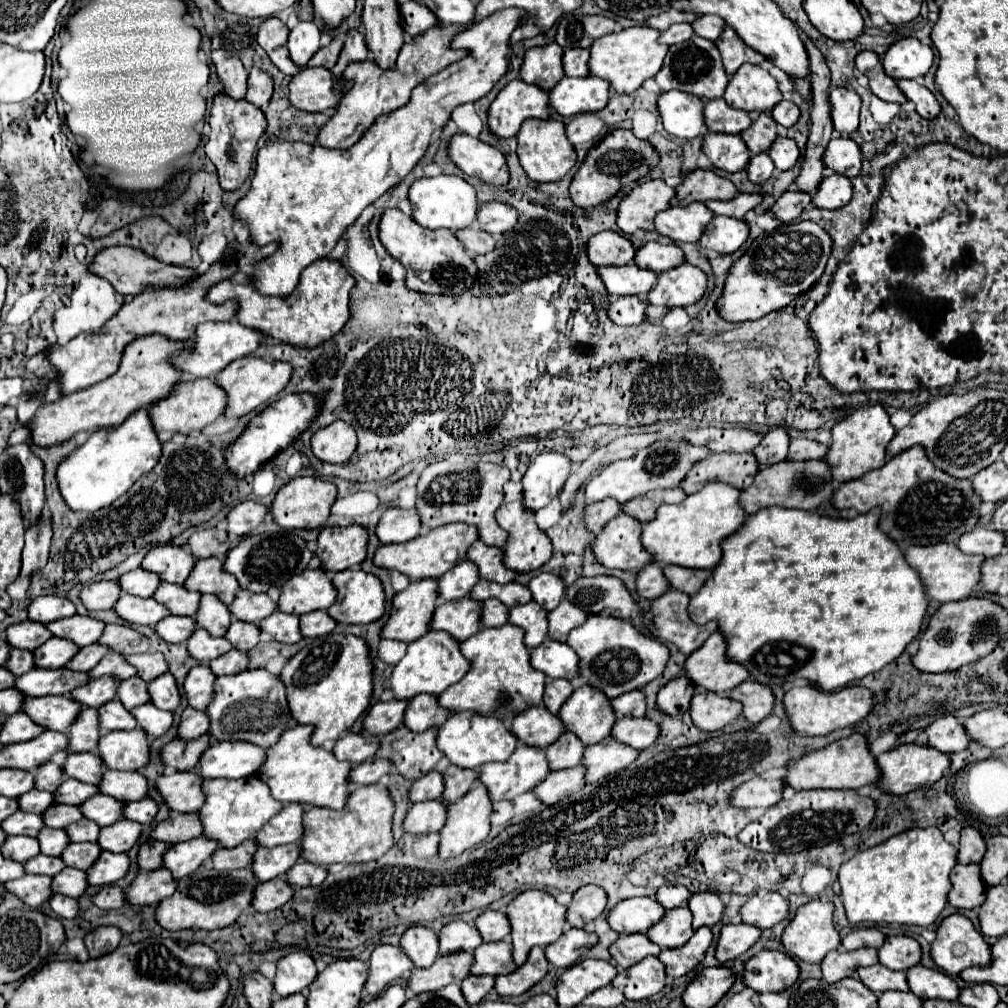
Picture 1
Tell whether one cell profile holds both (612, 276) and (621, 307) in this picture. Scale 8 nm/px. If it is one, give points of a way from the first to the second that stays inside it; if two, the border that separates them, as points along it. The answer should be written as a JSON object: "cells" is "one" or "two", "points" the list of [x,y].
{"cells":"two","points":[[611,297],[630,295],[648,298]]}

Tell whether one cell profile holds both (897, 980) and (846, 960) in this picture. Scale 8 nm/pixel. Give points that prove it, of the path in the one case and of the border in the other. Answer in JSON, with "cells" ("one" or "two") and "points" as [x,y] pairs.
{"cells":"two","points":[[855,974],[856,970],[859,970],[861,967],[870,967],[871,965],[876,965],[880,962]]}

